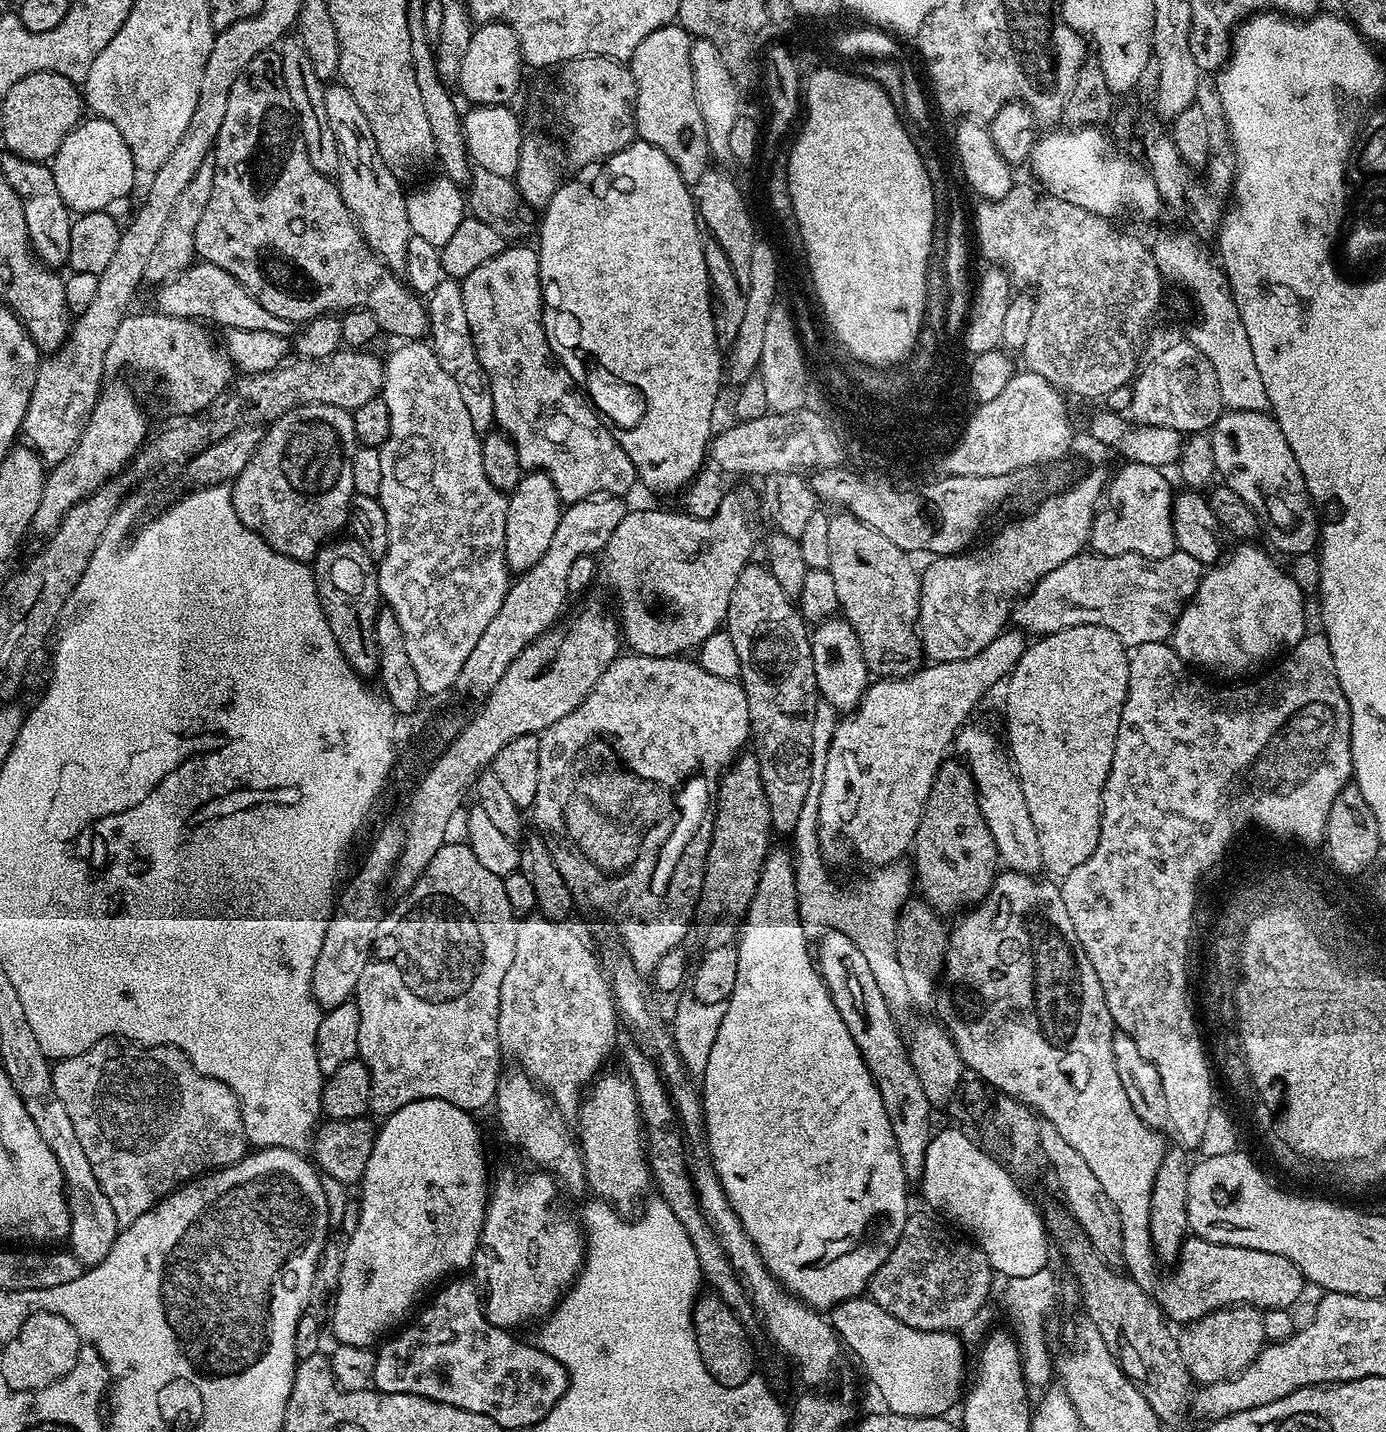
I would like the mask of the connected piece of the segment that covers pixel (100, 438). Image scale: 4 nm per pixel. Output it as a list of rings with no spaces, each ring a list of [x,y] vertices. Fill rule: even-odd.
[[[110,380],[101,387],[94,410],[88,416],[88,423],[85,424],[72,453],[47,473],[42,502],[38,502],[38,514],[34,514],[32,519],[33,533],[55,532],[56,527],[64,521],[65,514],[75,504],[95,492],[101,484],[113,479],[149,439],[148,420],[144,417],[143,410],[136,405],[131,390],[120,380]]]

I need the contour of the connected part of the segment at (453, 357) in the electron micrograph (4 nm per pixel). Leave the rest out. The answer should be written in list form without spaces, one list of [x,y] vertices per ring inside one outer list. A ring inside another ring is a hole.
[[[445,278],[434,286],[434,290],[426,298],[428,310],[428,331],[430,347],[438,358],[438,366],[458,382],[458,391],[462,394],[462,403],[470,413],[470,423],[477,434],[493,431],[496,415],[494,414],[494,398],[490,394],[490,386],[482,366],[478,362],[478,354],[474,346],[474,338],[470,334],[470,322],[466,322],[466,306],[462,306],[461,281]]]

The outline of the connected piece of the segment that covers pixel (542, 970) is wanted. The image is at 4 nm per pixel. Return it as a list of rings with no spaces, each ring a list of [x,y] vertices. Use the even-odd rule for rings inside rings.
[[[539,914],[529,915],[521,919],[516,925],[516,941],[514,942],[514,962],[510,962],[510,970],[506,970],[506,978],[502,978],[500,987],[500,1013],[496,1021],[498,1022],[498,1038],[500,1039],[500,1051],[505,1057],[517,1060],[522,1071],[535,1080],[541,1089],[547,1090],[553,1104],[561,1110],[567,1108],[575,1109],[582,1099],[582,1090],[587,1089],[597,1076],[601,1075],[605,1067],[604,1055],[612,1048],[612,1039],[616,1036],[616,1020],[618,1024],[618,1013],[616,1002],[612,998],[612,990],[609,981],[606,979],[606,972],[600,969],[600,964],[596,961],[594,953],[588,949],[588,944],[571,928],[571,923],[559,922],[557,920],[545,920]]]

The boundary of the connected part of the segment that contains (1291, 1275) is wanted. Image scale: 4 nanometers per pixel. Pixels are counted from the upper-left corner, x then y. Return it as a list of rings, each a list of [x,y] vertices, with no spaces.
[[[1187,1241],[1180,1251],[1180,1259],[1177,1263],[1178,1271],[1175,1272],[1174,1278],[1161,1277],[1152,1288],[1152,1296],[1156,1303],[1161,1308],[1165,1317],[1171,1322],[1178,1322],[1177,1324],[1192,1323],[1200,1317],[1207,1316],[1212,1311],[1216,1311],[1220,1308],[1233,1307],[1237,1304],[1251,1304],[1253,1307],[1258,1307],[1262,1310],[1267,1309],[1289,1309],[1291,1305],[1301,1296],[1304,1288],[1306,1289],[1306,1278],[1301,1274],[1300,1268],[1294,1266],[1292,1260],[1286,1259],[1282,1255],[1278,1255],[1275,1252],[1249,1252],[1247,1250],[1204,1250],[1208,1252],[1200,1252],[1199,1248],[1190,1241]]]

